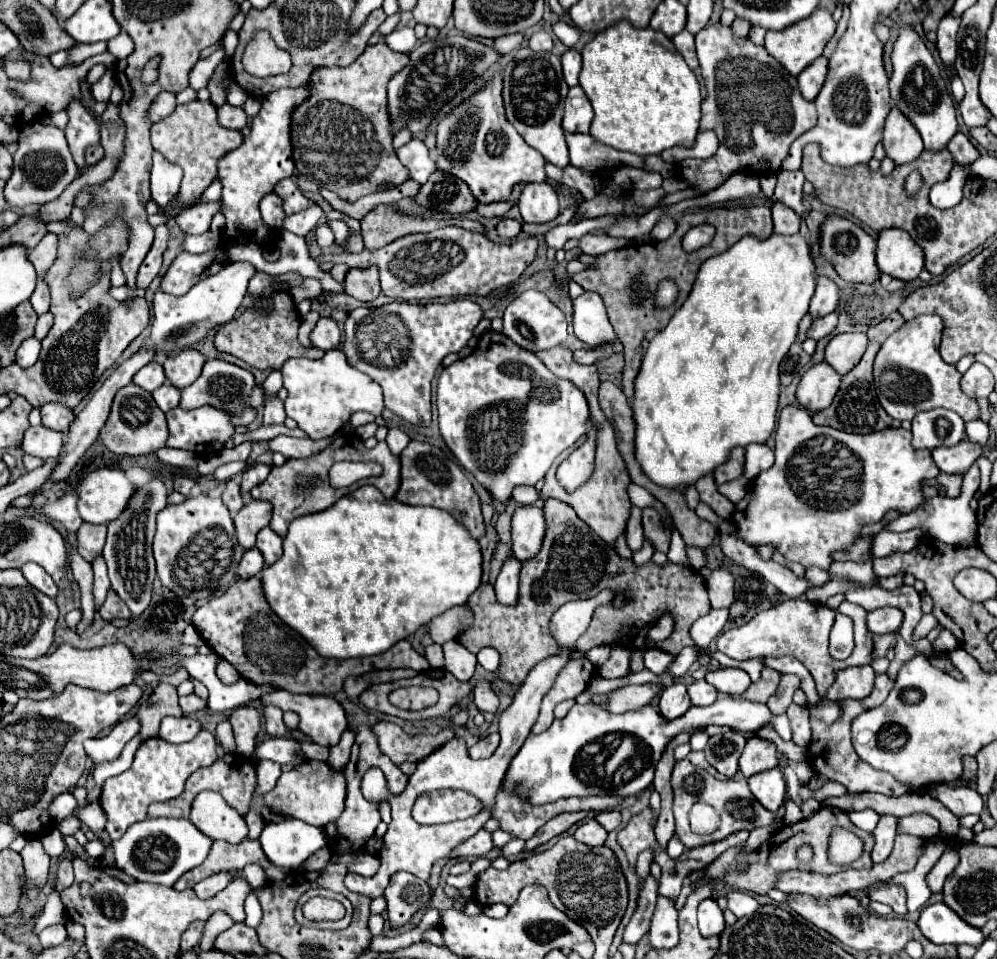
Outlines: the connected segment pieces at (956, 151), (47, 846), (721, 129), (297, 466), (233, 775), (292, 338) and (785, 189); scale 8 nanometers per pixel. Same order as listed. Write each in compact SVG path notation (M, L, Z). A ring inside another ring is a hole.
M960 131L950 139L950 143L948 143L946 147L948 147L948 151L954 155L954 161L956 161L958 165L970 165L974 159L980 157L978 149L976 149L976 147L970 143L970 139L968 139L964 133L960 133Z
M54 827L52 831L48 831L40 841L42 841L42 845L44 845L44 851L46 851L50 857L62 855L64 849L66 849L66 845L64 845L64 841L62 841L62 835L60 835L60 831L58 831L56 827Z
M720 21L696 35L696 53L706 87L700 131L712 129L720 139L720 147L710 159L686 159L678 163L678 173L698 191L712 191L730 175L746 169L758 169L758 175L776 173L792 141L816 125L814 103L800 97L796 77L786 73L762 45L754 45L748 37L738 39Z
M340 435L326 451L314 455L314 457L308 457L308 459L288 459L284 465L280 467L272 467L268 479L260 485L256 485L250 493L254 499L264 499L264 501L270 501L274 505L274 515L272 515L272 521L270 521L270 527L280 535L284 537L286 531L288 531L288 525L302 517L302 515L310 515L310 513L318 513L318 511L324 511L328 509L330 505L334 505L342 495L362 487L362 485L376 485L378 489L382 489L382 493L386 497L394 497L394 493L398 491L398 485L400 485L400 461L394 453L390 453L386 441L380 441L374 449L366 449L364 443L360 441L360 437L356 435ZM338 461L376 461L384 467L384 473L380 477L368 477L368 479L362 479L350 487L344 487L344 489L336 489L330 485L328 481L328 471L334 463Z
M228 753L222 759L216 759L210 767L204 767L204 769L198 769L196 773L192 773L192 777L186 781L186 787L184 787L180 797L172 799L172 801L166 801L166 803L150 805L148 807L148 817L176 817L176 819L182 817L182 819L188 819L190 805L192 805L194 797L200 791L206 791L206 789L218 791L230 807L234 807L242 817L246 817L250 807L252 807L252 797L254 797L254 791L256 791L256 765L250 763L250 759L246 759L238 753Z
M276 291L268 299L268 307L264 309L264 301L258 297L252 305L248 305L234 321L220 325L216 329L214 347L222 353L230 353L242 361L246 361L250 367L256 367L260 371L272 371L280 369L284 361L292 357L306 357L306 359L322 359L325 351L311 347L305 348L296 341L296 333L300 327L300 315L296 313L292 297L286 297L286 291Z
M780 171L778 173L778 185L774 191L774 199L782 201L790 209L794 209L798 215L802 215L804 213L802 183L804 183L804 175L800 171Z

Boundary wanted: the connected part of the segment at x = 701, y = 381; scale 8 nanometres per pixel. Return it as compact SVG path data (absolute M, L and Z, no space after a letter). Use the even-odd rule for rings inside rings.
M772 233L768 239L758 239L754 235L742 237L742 241L734 243L726 253L720 253L708 261L702 263L698 277L694 281L694 289L690 291L688 299L682 303L682 307L672 315L666 329L662 329L650 343L642 359L640 373L636 377L636 395L632 401L632 411L636 419L636 459L642 465L644 473L662 487L688 487L696 483L706 473L712 473L718 465L722 465L730 453L730 449L738 445L750 445L750 443L764 443L776 425L776 409L778 409L778 393L780 393L780 361L788 353L790 345L796 339L798 323L808 313L808 303L816 289L816 265L814 257L810 253L810 247L806 239L796 235L780 235Z

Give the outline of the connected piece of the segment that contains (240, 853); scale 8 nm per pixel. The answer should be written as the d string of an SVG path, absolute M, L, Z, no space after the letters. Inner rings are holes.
M244 839L240 845L230 845L226 841L214 841L210 847L210 855L198 869L190 869L190 873L182 875L182 881L174 883L176 891L184 891L186 887L194 887L198 877L210 877L218 871L242 871L244 865L256 863L263 867L267 877L271 881L282 881L286 871L282 867L276 867L266 859L262 847L258 841Z

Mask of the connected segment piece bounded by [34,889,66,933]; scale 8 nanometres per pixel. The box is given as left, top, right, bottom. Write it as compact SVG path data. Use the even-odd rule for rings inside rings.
M50 891L48 893L48 901L44 905L44 911L34 927L36 933L40 933L42 929L46 929L48 925L56 925L56 923L62 923L66 919L66 913L64 913L64 905L60 901L60 891Z

